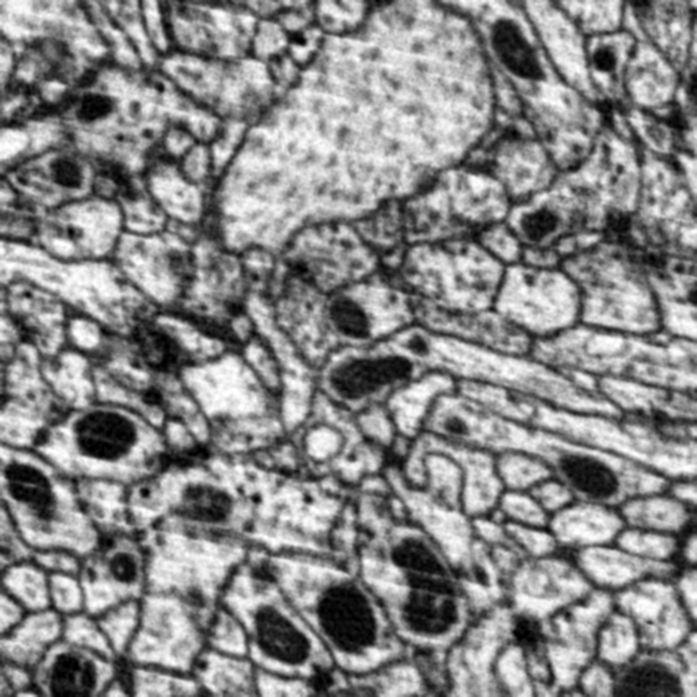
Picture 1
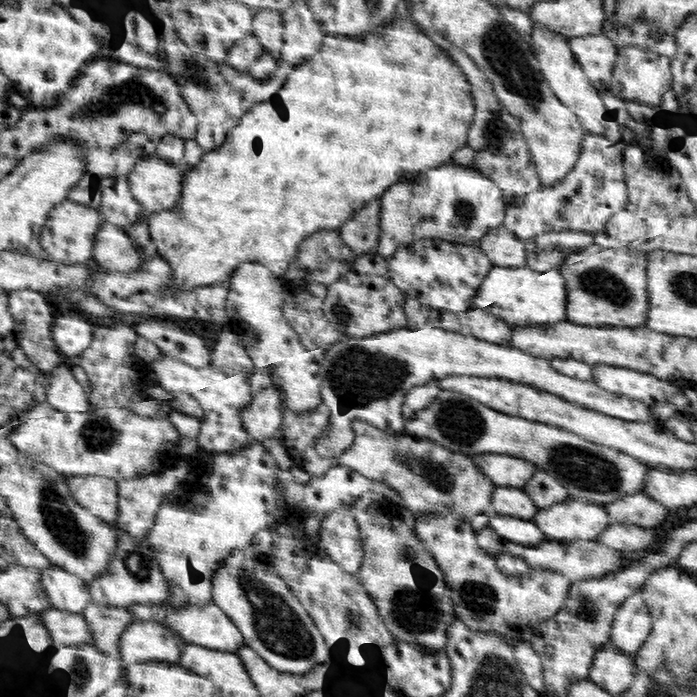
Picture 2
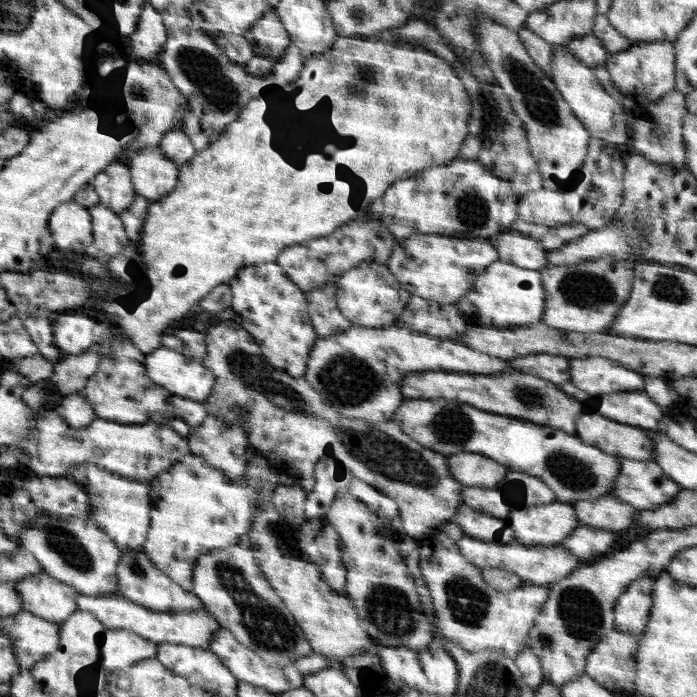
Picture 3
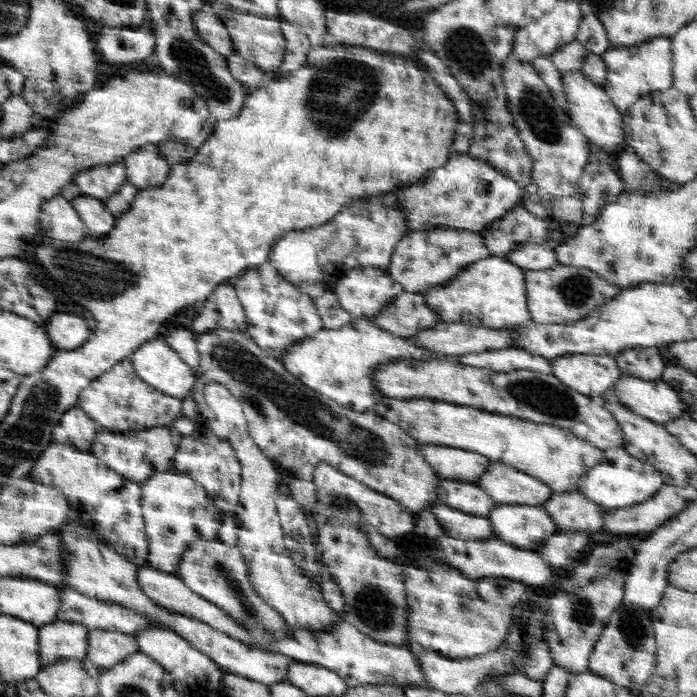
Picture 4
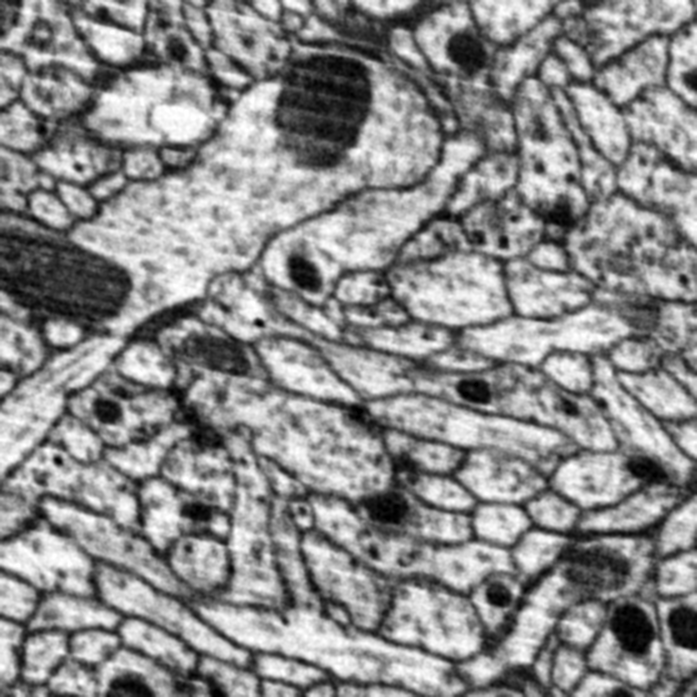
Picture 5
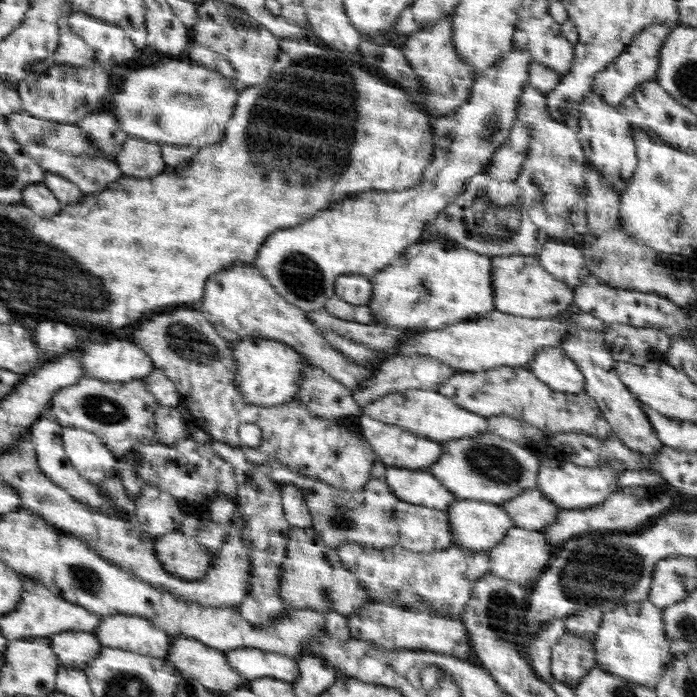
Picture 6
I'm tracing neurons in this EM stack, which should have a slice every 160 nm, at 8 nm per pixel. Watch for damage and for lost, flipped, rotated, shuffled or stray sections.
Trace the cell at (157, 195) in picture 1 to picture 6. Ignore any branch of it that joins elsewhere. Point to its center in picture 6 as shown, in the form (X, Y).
(142, 158)

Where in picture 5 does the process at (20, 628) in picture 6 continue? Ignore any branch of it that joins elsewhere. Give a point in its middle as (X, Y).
(58, 611)

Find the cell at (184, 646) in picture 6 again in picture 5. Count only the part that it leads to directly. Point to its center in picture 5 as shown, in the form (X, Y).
(240, 690)

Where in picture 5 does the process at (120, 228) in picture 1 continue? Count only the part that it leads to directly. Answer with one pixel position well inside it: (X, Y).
(46, 208)

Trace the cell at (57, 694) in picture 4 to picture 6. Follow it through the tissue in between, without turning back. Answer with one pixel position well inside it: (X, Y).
(72, 681)

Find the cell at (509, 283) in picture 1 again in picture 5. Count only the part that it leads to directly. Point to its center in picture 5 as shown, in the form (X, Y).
(463, 290)

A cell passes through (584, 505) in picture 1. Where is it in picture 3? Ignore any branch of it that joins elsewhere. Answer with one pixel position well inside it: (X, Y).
(547, 524)

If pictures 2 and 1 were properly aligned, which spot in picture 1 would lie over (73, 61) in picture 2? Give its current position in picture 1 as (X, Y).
(80, 58)

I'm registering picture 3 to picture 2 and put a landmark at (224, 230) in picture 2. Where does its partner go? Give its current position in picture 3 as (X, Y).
(231, 227)

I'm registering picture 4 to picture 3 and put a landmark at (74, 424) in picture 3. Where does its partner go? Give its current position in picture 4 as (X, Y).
(74, 424)

